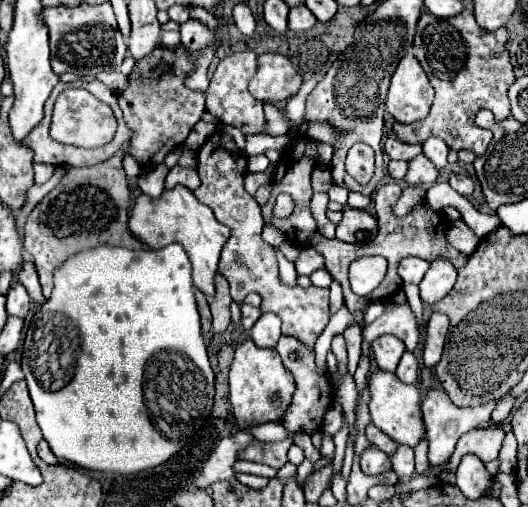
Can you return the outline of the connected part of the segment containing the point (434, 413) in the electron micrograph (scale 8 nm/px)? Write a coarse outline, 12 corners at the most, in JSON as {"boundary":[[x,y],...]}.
{"boundary":[[438,386],[422,402],[430,466],[450,460],[458,438],[498,402],[458,408]]}

